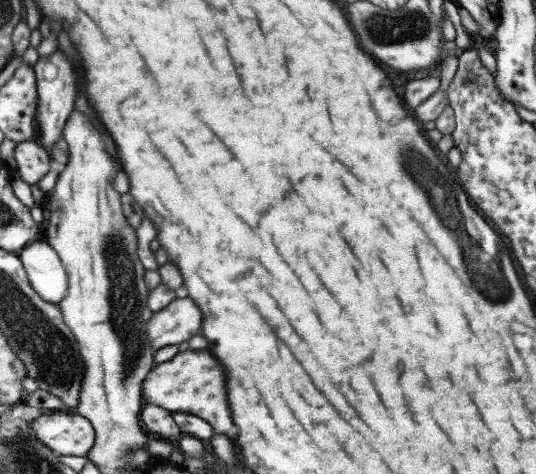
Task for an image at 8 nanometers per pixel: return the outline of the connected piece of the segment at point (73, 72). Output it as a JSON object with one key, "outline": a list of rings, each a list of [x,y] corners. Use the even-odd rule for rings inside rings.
{"outline":[[[57,51],[51,53],[48,57],[41,57],[37,60],[37,62],[32,66],[34,70],[35,84],[36,84],[36,93],[37,93],[37,107],[36,107],[36,115],[34,117],[34,124],[37,127],[37,131],[39,131],[39,145],[47,151],[47,156],[51,159],[51,155],[49,155],[49,150],[51,150],[51,145],[53,142],[57,141],[57,138],[61,138],[62,126],[65,124],[67,117],[71,114],[71,111],[74,110],[73,103],[75,103],[76,95],[77,95],[77,77],[79,77],[79,73],[77,73],[77,69],[71,61],[67,61],[67,57],[61,53],[61,51]]]}

